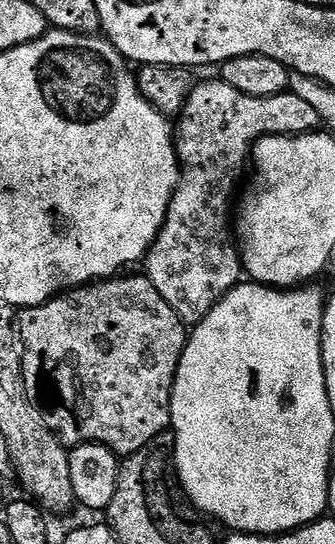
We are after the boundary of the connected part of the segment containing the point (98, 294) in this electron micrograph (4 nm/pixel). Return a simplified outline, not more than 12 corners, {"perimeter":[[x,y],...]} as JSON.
{"perimeter":[[146,275],[18,313],[26,391],[65,446],[172,424],[190,336]]}

